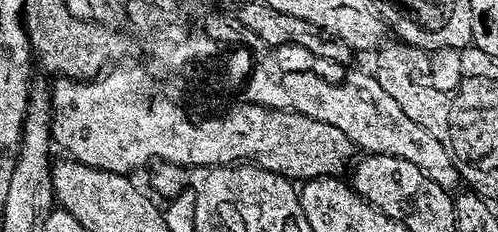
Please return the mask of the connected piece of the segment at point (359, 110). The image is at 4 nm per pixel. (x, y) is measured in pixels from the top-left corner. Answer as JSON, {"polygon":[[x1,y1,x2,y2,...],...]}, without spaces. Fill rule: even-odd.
{"polygon":[[258,65,246,80,245,91,245,102,275,107,281,111,298,111,316,121,336,125,336,129,340,129,340,133,348,136,355,148,363,152,395,155,404,161,412,161,412,165,432,177,436,185,454,189,460,183,456,160,448,148,440,145,440,141,436,141,436,137,432,137,424,125,416,125,416,121,412,121,412,117,408,117,408,113,404,113,404,109,400,109,400,105,396,105,388,93,384,93,380,81,373,74,331,81,310,69,273,75]]}

